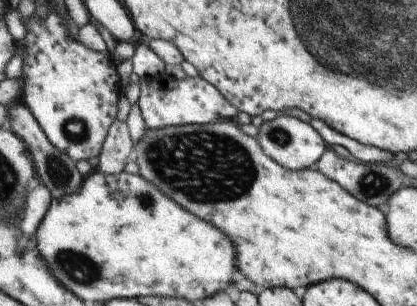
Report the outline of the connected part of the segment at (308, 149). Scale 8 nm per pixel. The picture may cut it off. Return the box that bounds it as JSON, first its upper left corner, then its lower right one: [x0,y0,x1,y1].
[256,115,330,170]

